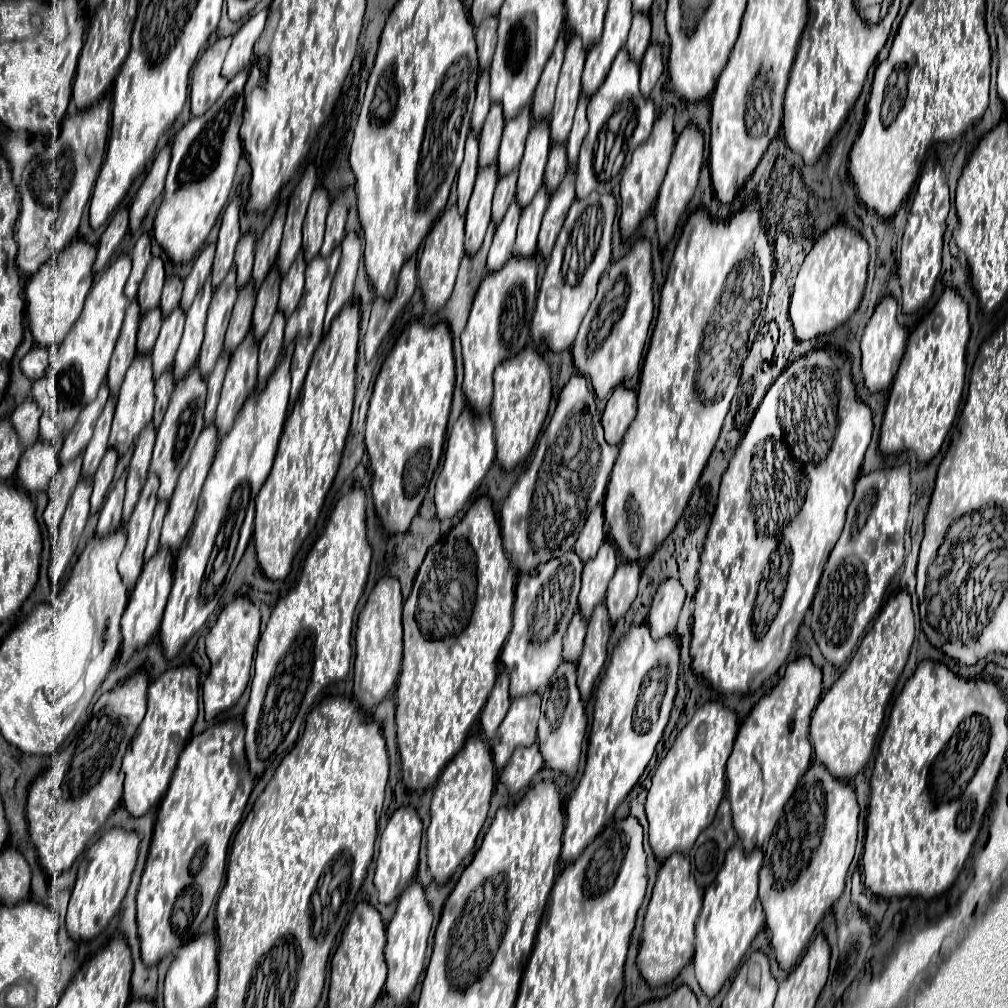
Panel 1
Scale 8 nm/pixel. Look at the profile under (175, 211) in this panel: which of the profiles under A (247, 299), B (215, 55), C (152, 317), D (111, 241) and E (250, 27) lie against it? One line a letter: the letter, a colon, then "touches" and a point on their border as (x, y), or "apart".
A: apart
B: touches (213, 103)
C: apart
D: apart
E: touches (238, 72)

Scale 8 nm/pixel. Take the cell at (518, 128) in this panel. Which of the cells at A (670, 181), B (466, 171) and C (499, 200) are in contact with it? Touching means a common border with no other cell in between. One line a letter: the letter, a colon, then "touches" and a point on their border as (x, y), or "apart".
A: apart
B: apart
C: touches (508, 172)

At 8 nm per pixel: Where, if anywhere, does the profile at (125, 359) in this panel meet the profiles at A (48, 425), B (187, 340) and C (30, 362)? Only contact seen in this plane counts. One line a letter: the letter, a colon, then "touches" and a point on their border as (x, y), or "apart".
A: touches (116, 340)
B: apart
C: apart

